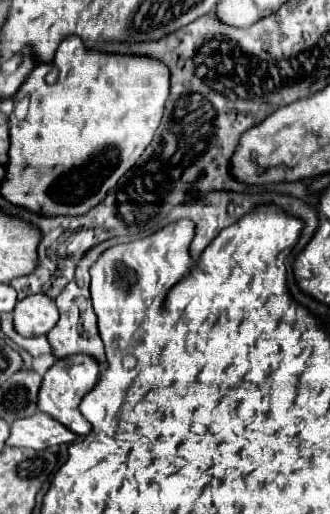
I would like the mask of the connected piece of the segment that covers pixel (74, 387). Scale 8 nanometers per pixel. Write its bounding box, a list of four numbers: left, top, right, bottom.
[38,353,98,437]

